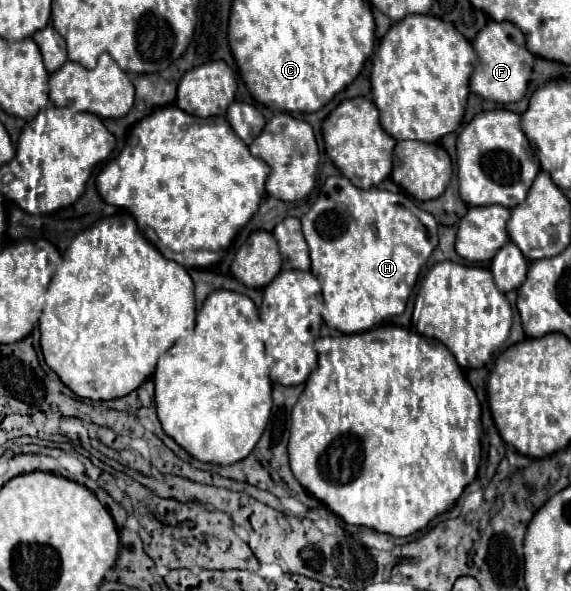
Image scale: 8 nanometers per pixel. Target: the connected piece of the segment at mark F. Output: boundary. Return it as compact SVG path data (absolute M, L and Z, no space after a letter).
M491 20L475 36L473 48L479 56L479 62L471 76L471 92L485 100L497 102L497 104L519 102L527 92L527 84L531 78L533 60L535 60L535 56L525 48L523 32L511 22L493 22Z

